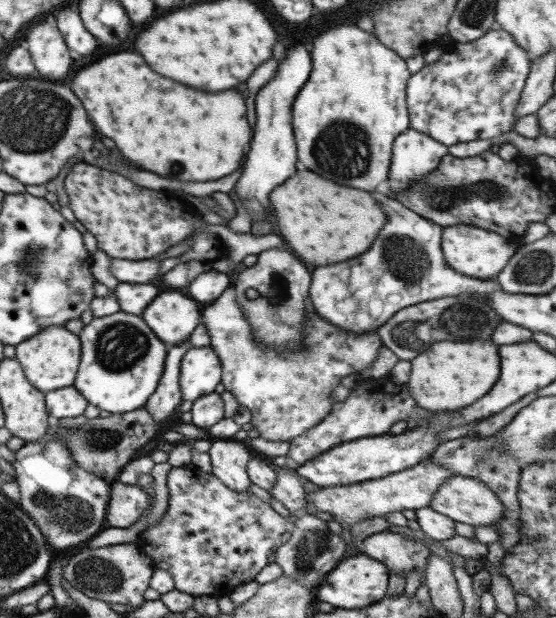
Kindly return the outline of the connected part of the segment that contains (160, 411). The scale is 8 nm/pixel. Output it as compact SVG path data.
M186 341L167 349L163 373L154 393L148 397L146 405L143 407L148 411L148 415L152 416L156 422L172 415L174 409L182 403L178 385L180 358L191 347L191 344Z

